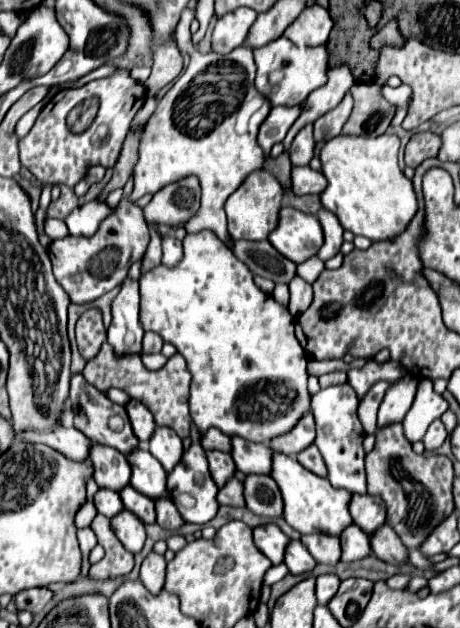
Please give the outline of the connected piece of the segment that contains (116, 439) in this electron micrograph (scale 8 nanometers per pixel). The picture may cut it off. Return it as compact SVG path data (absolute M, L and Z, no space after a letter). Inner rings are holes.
M75 374L75 376L71 378L71 392L69 392L69 400L71 400L73 408L77 408L75 428L77 428L77 430L81 430L87 438L95 440L97 444L105 444L105 446L117 448L117 450L119 450L119 452L123 452L123 454L129 454L129 452L131 452L131 450L139 444L137 436L133 436L133 428L131 428L129 420L127 420L127 412L125 412L125 408L123 408L123 406L119 406L119 404L115 404L115 402L111 402L111 400L109 400L103 392L99 392L99 390L97 390L97 388L93 388L91 384L87 384L87 382L85 382L85 378L83 378L81 374ZM111 416L121 416L121 418L125 420L125 428L123 428L123 430L119 430L119 432L111 430L111 428L107 426L107 420L109 420Z

